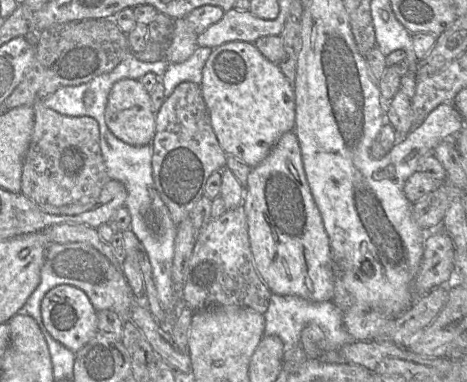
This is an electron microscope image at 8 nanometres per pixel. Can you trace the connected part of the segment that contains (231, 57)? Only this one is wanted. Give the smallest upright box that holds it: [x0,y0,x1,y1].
[201,41,294,168]

